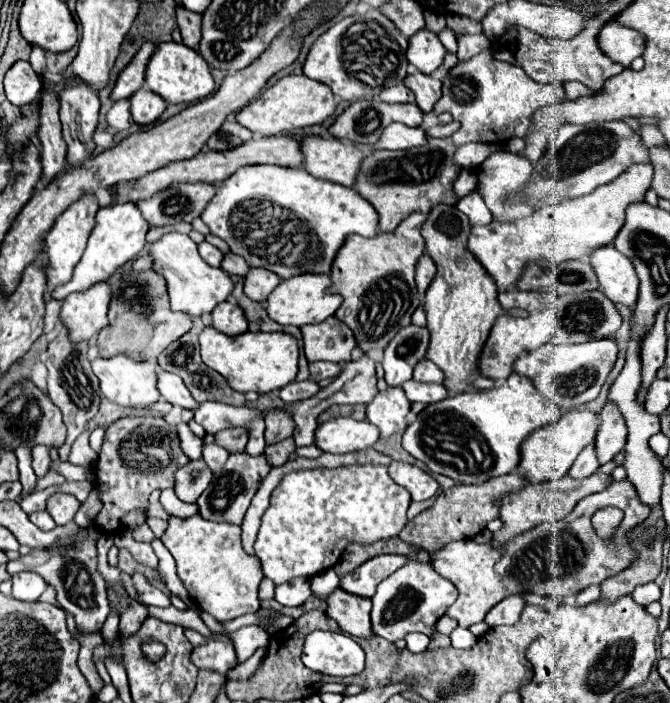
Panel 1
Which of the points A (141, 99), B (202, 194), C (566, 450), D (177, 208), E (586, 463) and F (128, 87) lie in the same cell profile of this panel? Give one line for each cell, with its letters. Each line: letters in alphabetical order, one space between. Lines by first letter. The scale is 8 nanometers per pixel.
A
B D
C
E
F

